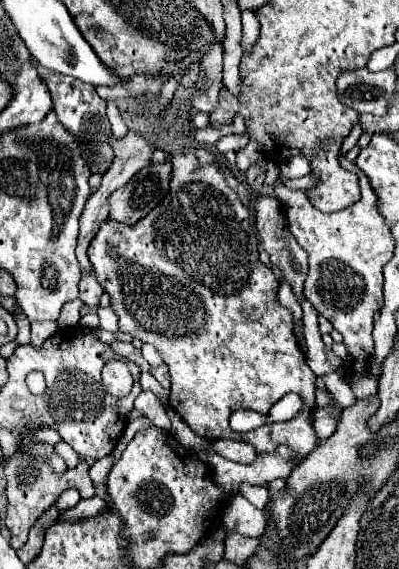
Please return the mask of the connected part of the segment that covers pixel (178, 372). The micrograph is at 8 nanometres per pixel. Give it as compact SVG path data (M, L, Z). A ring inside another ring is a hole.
M187 148L183 152L173 152L171 154L171 166L173 166L173 172L171 172L171 182L169 182L169 194L163 198L163 202L157 204L157 208L153 208L143 220L137 222L137 226L121 226L117 222L103 222L99 232L95 234L95 238L91 240L91 246L89 246L89 260L93 264L93 272L101 284L101 288L111 296L111 306L115 310L115 314L119 316L119 330L129 334L131 338L139 338L141 342L149 342L153 344L163 362L167 364L169 368L169 376L171 376L171 390L169 390L169 406L191 426L191 430L197 434L197 436L203 436L207 438L209 442L213 440L219 440L219 438L231 438L231 440L243 440L243 442L249 442L251 446L255 446L255 450L259 454L271 454L275 452L275 448L279 444L285 444L289 446L293 452L297 452L297 464L317 446L319 438L309 422L309 414L313 412L315 408L315 372L307 366L307 360L305 360L305 354L303 350L299 348L299 342L293 334L293 316L291 316L291 310L279 306L275 302L275 296L277 296L277 288L279 288L279 282L277 278L273 276L273 272L269 268L265 268L261 262L259 262L259 252L257 252L257 234L255 234L255 228L253 228L253 222L249 220L251 216L251 210L249 210L249 204L241 200L241 196L231 188L231 184L227 182L227 174L225 174L225 168L217 162L217 156L207 150L207 148ZM287 392L297 392L303 400L305 400L305 406L303 410L291 420L291 422L273 422L273 424L263 424L259 426L257 430L251 430L251 432L233 432L229 428L229 414L233 410L257 410L259 414L267 416L271 406L275 402L279 402Z

